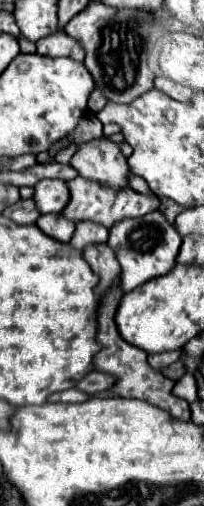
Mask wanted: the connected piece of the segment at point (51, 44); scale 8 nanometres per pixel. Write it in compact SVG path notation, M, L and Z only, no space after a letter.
M63 30L39 40L37 42L37 54L49 56L49 58L67 56L67 58L73 58L77 62L83 62L83 58L85 58L83 48L71 36L67 36Z

